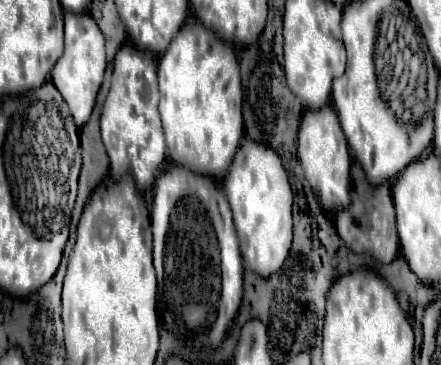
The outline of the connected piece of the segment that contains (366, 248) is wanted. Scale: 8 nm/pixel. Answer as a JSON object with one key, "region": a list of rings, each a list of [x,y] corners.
{"region":[[[353,162],[351,166],[351,182],[349,182],[349,192],[351,192],[351,204],[343,210],[333,212],[333,222],[339,232],[339,236],[345,240],[345,244],[355,250],[355,252],[369,252],[373,258],[381,262],[391,262],[399,254],[399,236],[397,236],[397,222],[395,222],[395,208],[391,202],[391,190],[389,184],[377,184],[373,188],[363,174],[363,168]]]}

